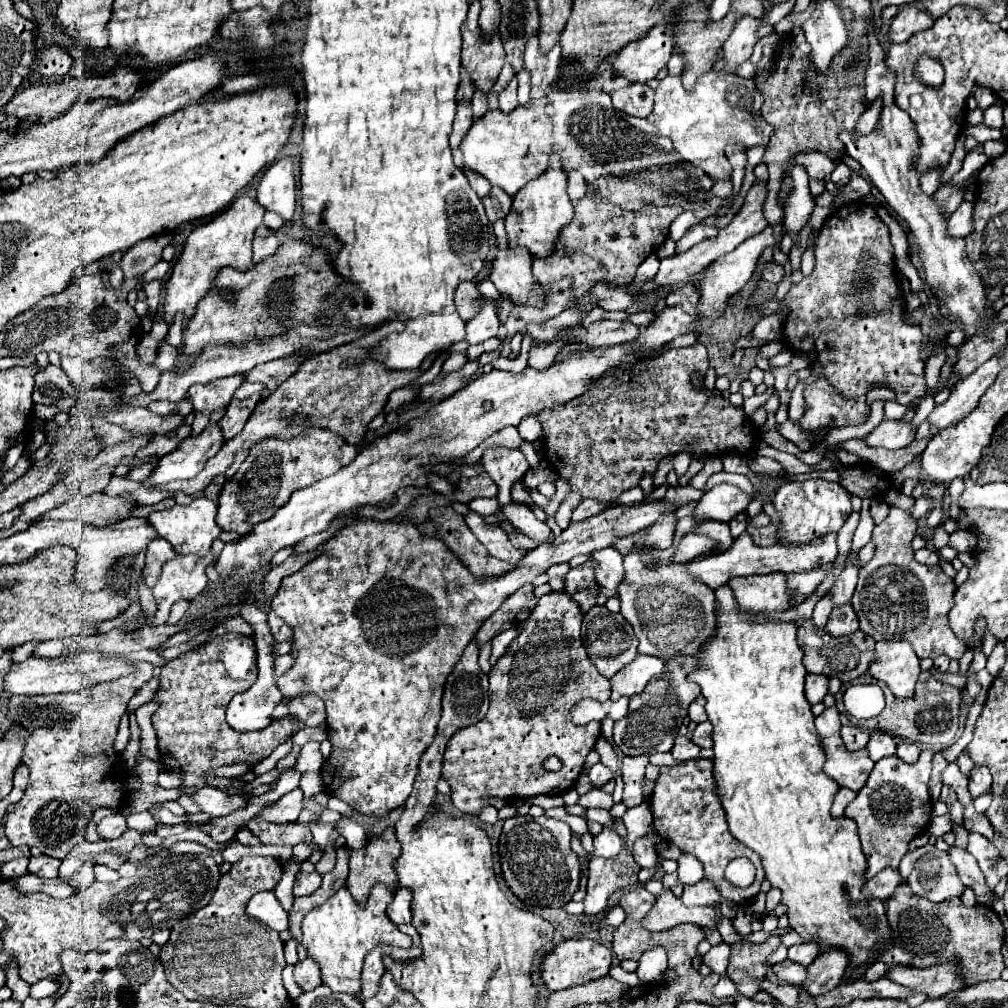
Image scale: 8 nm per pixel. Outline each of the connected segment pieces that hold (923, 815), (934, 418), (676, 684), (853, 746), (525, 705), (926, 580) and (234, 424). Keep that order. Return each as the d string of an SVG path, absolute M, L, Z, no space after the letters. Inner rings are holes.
M921 751L915 763L903 763L899 757L891 755L875 763L865 787L847 805L845 817L853 819L859 829L861 847L867 859L867 869L863 879L871 879L885 867L899 867L899 861L907 853L909 841L917 833L925 833L931 821L931 797L929 797L929 777L933 751Z
M991 357L975 373L959 381L955 385L955 391L951 391L951 397L943 405L935 405L933 413L927 417L929 425L943 431L949 425L955 425L963 417L967 417L979 403L981 395L993 385L995 377L999 375L999 369L1001 367L997 357Z
M675 657L667 663L665 677L659 681L651 681L645 691L633 695L629 701L627 715L615 723L613 741L623 751L623 755L647 755L655 751L671 751L673 741L679 733L683 717L687 715L689 703L701 693L695 683L687 683L687 673L693 671L693 663L689 657Z
M847 723L847 725L841 727L841 737L843 737L843 743L845 743L845 747L849 751L857 751L857 749L863 749L865 747L867 737L869 737L869 731Z
M551 591L543 595L523 623L521 635L507 647L507 653L491 667L489 671L489 693L491 705L487 715L471 725L459 729L447 743L447 751L443 755L443 777L451 785L453 805L467 815L479 815L483 807L487 807L485 795L499 799L525 799L531 795L561 795L569 787L575 785L579 771L587 753L595 747L601 727L579 727L571 721L571 709L585 697L591 699L609 699L611 683L605 679L581 643L581 621L583 611L579 603L567 591ZM549 755L557 755L563 761L561 771L543 769L543 761Z
M891 507L889 517L875 525L871 541L875 543L875 555L873 559L859 571L859 583L855 589L855 595L851 599L851 605L859 617L861 629L871 635L875 641L885 639L885 641L909 641L917 653L919 659L923 657L939 657L941 653L949 655L951 659L961 659L963 653L967 651L965 643L955 637L947 623L947 613L953 607L953 593L955 593L955 583L951 577L945 575L945 571L939 565L921 565L913 557L911 541L915 537L919 523L913 519L907 519L907 513L899 507Z
M253 395L253 397L243 399L243 401L231 399L231 403L227 405L227 411L225 411L225 415L223 415L223 419L219 421L219 427L223 427L223 439L225 439L225 441L233 439L233 437L243 429L243 425L245 425L247 419L249 419L249 415L253 413L259 397L261 397L261 395Z

